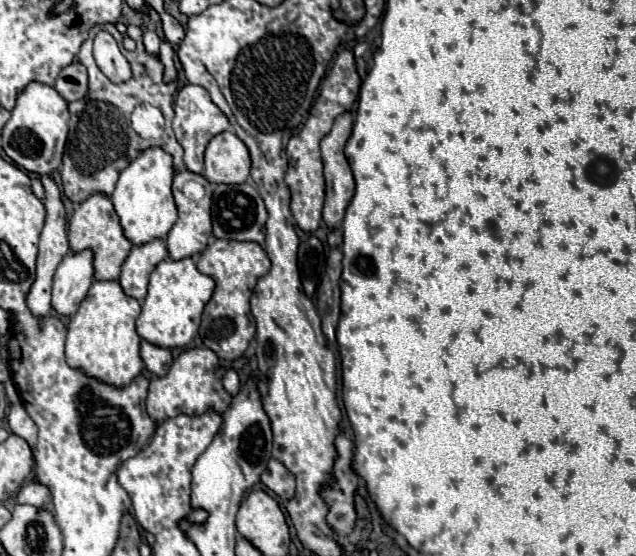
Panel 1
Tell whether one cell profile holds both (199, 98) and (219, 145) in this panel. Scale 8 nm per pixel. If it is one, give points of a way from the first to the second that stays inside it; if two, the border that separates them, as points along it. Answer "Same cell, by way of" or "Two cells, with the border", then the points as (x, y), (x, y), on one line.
Two cells, with the border (202, 175), (204, 171), (204, 152), (208, 142), (222, 132), (234, 130)

